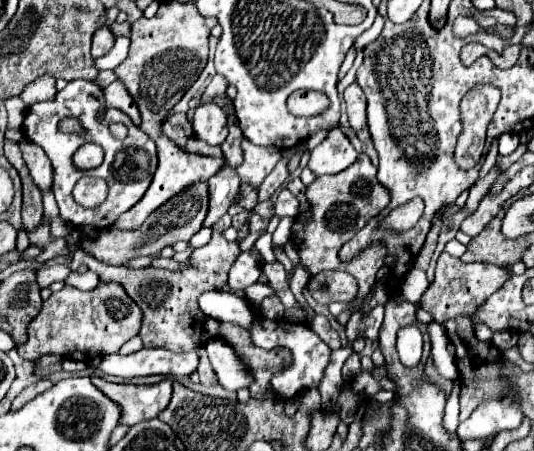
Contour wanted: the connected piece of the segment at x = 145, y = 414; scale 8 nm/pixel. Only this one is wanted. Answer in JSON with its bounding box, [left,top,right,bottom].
[91,377,171,427]

